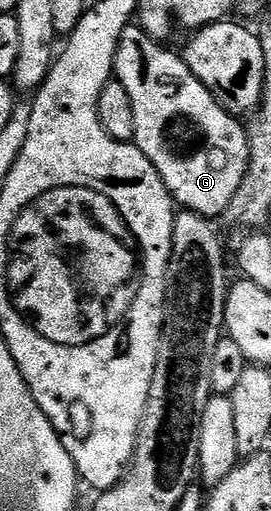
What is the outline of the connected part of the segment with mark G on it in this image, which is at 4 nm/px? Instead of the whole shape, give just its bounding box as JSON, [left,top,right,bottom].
[114,25,250,216]

